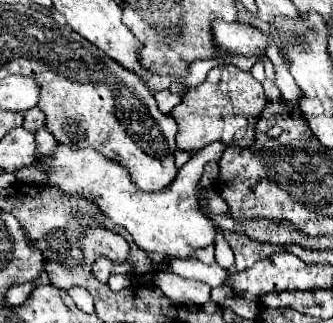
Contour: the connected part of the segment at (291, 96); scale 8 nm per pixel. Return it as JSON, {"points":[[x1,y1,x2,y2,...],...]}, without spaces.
{"points":[[274,47,268,49,268,57,270,57,272,63,274,63,274,69,276,69,276,85,278,85,280,93,282,93,282,99,286,99,286,101,292,103,292,105,298,105,302,91,300,91,300,87,296,85,294,77,290,75,290,71,284,67,284,63,280,63,280,55,276,53]]}

